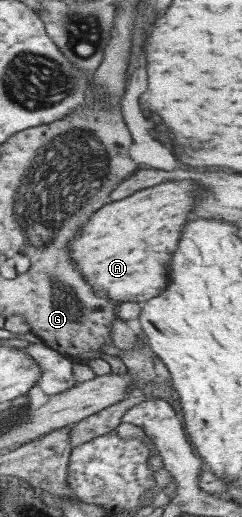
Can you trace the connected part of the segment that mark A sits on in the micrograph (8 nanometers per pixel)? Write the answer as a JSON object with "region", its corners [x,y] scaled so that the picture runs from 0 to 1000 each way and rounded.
{"region":[[[669,352],[661,360],[620,360],[562,369],[537,379],[471,391],[446,391],[393,406],[376,420],[326,441],[326,447],[277,468],[289,501],[331,526],[355,551],[384,565],[430,565],[438,578],[479,586],[595,584],[682,561],[686,515],[702,511],[702,491],[727,480],[736,449],[769,429],[769,418],[793,402],[810,356],[802,352]]]}

